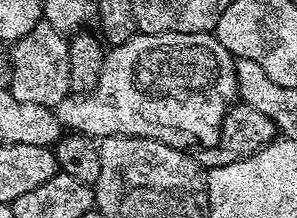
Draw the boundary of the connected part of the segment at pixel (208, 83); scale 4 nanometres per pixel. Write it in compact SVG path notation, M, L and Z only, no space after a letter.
M213 32L135 34L128 42L113 45L107 51L96 90L88 95L71 93L55 105L54 111L65 129L89 138L135 136L183 150L194 150L190 148L197 144L210 146L215 143L216 130L221 128L226 112L239 99L235 63L235 56L220 46Z

